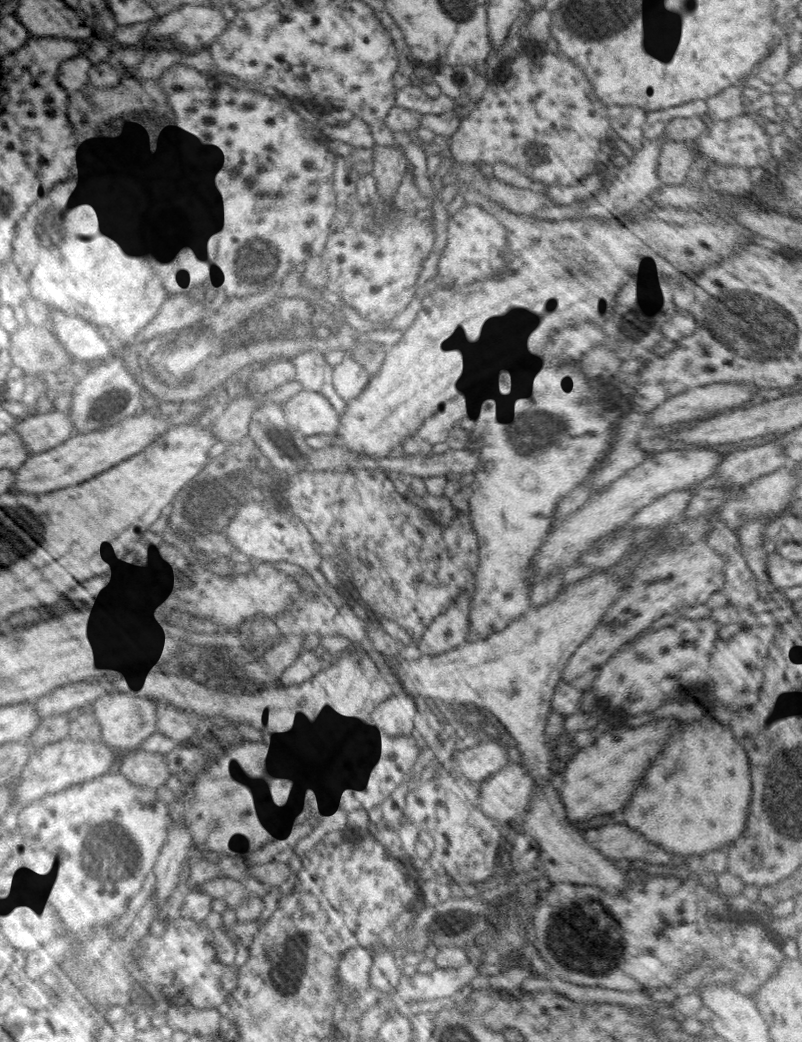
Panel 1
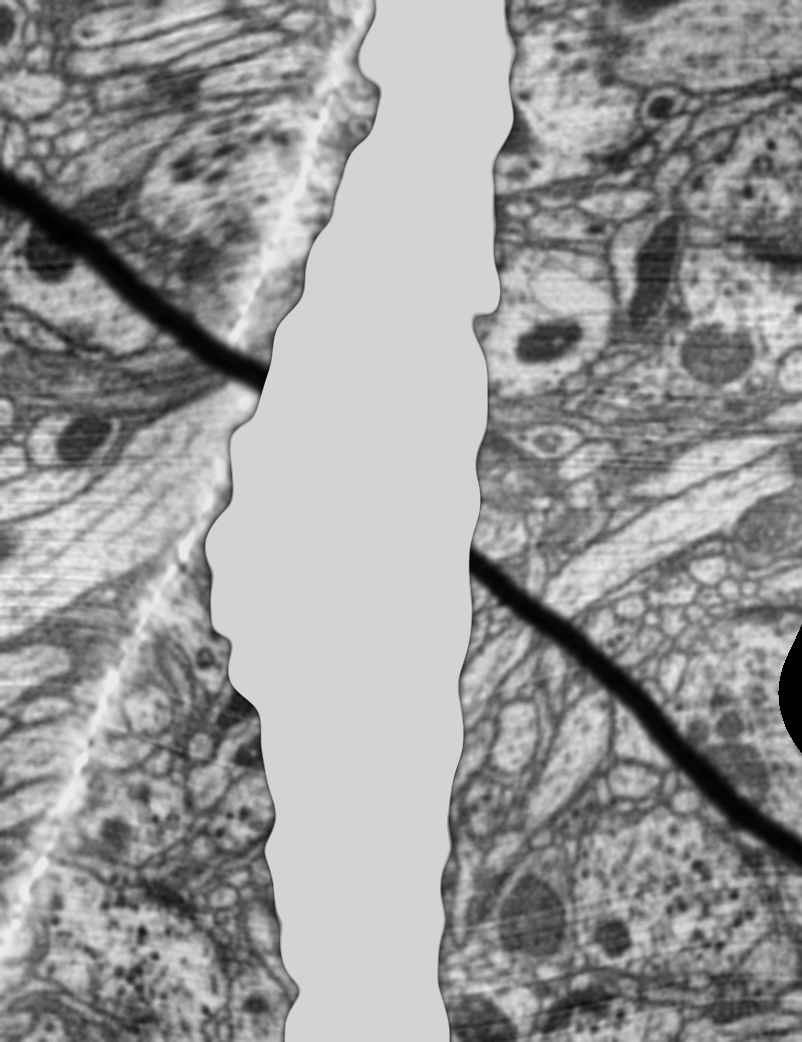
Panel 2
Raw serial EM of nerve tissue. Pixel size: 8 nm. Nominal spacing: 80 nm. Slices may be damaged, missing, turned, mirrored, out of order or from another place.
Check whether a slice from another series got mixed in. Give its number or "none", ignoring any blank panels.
none

